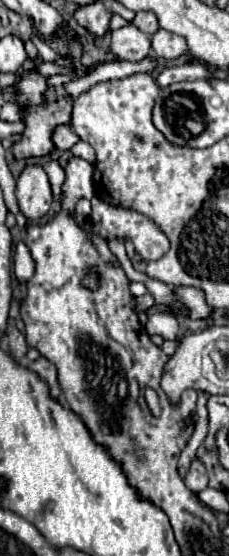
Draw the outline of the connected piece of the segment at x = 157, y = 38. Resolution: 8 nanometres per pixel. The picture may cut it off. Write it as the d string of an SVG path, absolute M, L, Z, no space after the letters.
M158 30L152 36L152 50L160 58L176 60L176 58L180 58L180 56L184 56L188 52L188 46L186 46L186 38L178 36L178 34L172 34L168 30Z

